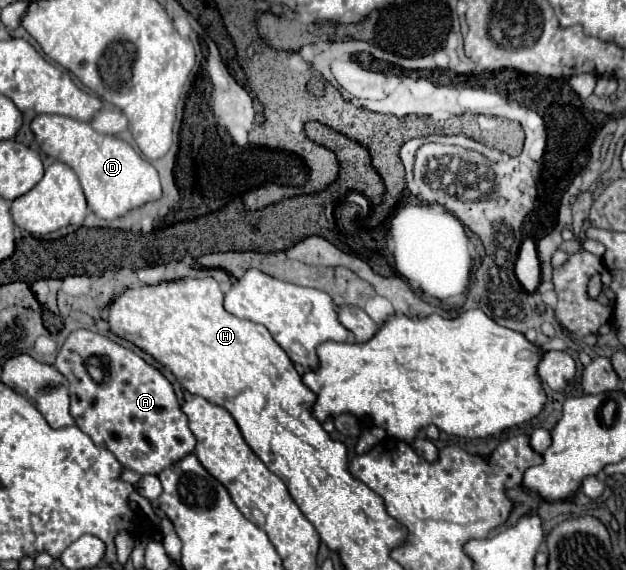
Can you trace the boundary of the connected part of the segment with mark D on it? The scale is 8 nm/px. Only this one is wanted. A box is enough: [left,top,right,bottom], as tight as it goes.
[31,114,161,218]

